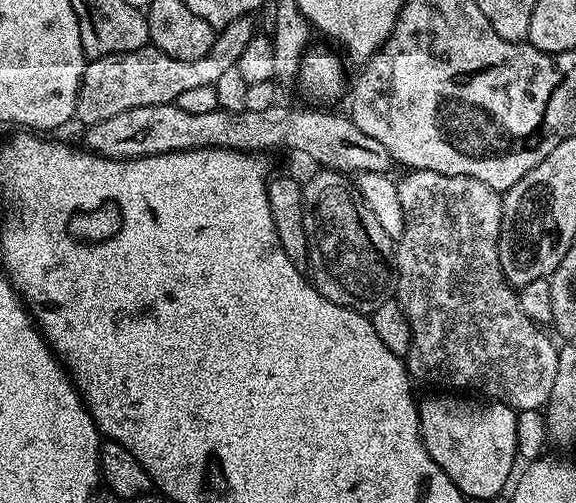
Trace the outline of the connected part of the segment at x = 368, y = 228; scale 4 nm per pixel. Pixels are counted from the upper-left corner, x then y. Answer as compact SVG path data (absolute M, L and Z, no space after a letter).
M327 167L316 172L320 173L303 182L310 280L330 303L370 315L394 293L394 239L386 235L344 173Z

